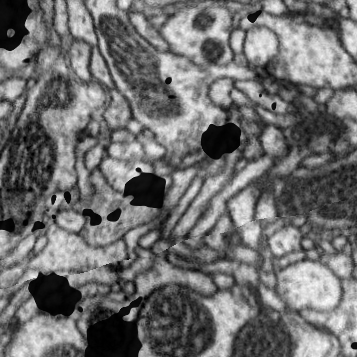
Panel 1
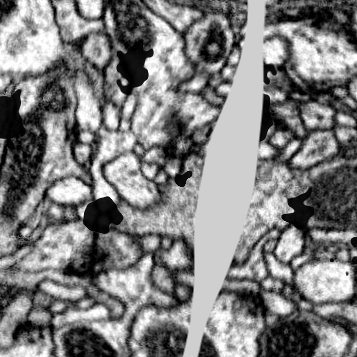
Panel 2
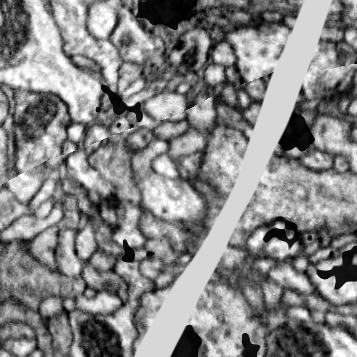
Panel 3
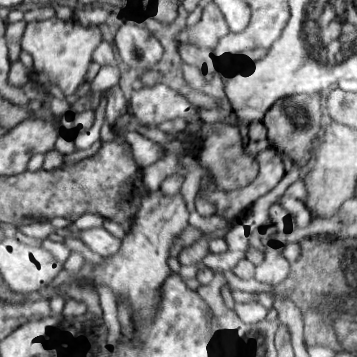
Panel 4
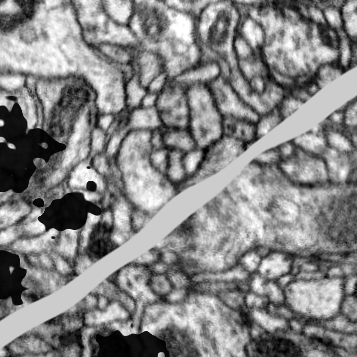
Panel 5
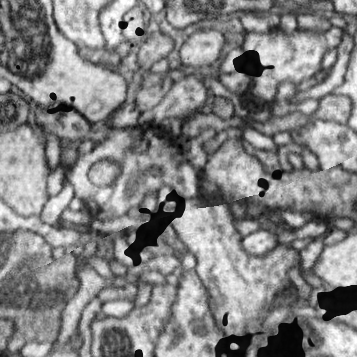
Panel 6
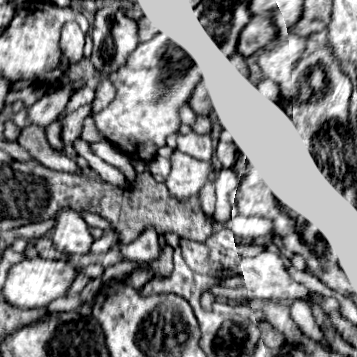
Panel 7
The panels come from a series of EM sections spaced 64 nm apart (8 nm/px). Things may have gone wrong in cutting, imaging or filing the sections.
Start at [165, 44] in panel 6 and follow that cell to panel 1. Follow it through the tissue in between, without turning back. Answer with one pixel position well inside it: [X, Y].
[120, 114]

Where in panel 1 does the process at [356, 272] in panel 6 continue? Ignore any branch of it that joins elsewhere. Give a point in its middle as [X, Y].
[306, 284]

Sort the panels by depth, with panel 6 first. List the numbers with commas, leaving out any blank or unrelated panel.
6, 4, 3, 5, 2, 7, 1

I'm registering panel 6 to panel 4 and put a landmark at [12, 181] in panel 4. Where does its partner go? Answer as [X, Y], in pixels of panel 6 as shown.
[350, 176]

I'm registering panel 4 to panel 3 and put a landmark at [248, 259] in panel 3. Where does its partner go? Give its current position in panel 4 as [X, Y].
[128, 256]

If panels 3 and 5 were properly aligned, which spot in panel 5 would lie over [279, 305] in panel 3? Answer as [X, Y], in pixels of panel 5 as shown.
[261, 318]

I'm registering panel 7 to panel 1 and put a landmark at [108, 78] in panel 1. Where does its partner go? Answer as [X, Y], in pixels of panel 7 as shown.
[243, 49]

